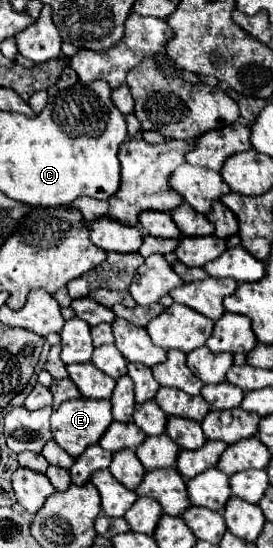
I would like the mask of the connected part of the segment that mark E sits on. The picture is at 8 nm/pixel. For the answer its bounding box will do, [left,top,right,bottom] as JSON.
[52,400,112,458]

